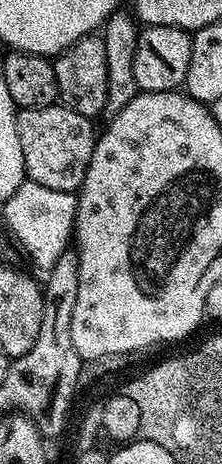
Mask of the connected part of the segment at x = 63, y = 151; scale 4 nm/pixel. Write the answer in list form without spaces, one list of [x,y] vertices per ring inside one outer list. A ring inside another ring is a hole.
[[[53,105],[38,109],[24,109],[17,114],[18,141],[22,141],[22,161],[24,174],[31,182],[46,185],[46,189],[79,192],[82,181],[86,177],[86,169],[90,165],[90,157],[94,153],[97,132],[92,131],[93,120],[74,113],[69,107]]]

